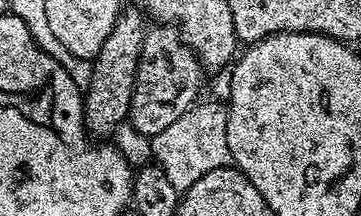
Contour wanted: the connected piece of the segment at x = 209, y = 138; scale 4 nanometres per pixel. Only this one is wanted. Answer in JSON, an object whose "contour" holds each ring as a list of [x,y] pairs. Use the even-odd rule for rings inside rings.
{"contour":[[[215,100],[202,103],[197,103],[150,140],[153,154],[151,157],[179,192],[191,188],[209,171],[229,167],[232,162],[227,136],[229,107]]]}

